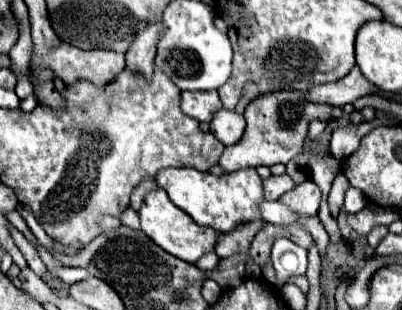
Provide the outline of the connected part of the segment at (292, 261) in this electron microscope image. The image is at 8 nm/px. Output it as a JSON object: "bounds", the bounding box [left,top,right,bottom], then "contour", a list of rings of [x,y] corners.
{"bounds":[272,239,306,289],"contour":[[[278,239],[272,247],[272,265],[276,271],[276,289],[294,277],[306,273],[306,255],[288,255],[288,253],[306,253],[306,249],[298,247],[288,239]]]}

